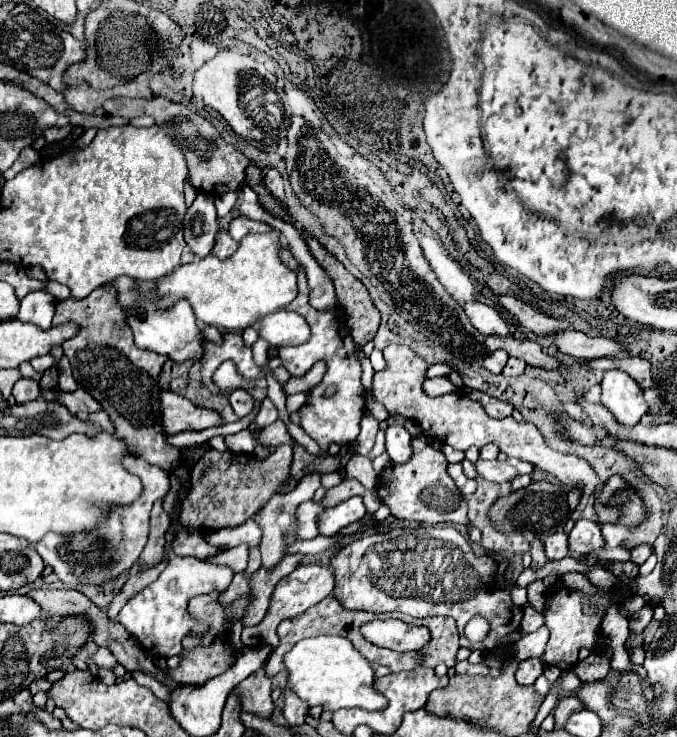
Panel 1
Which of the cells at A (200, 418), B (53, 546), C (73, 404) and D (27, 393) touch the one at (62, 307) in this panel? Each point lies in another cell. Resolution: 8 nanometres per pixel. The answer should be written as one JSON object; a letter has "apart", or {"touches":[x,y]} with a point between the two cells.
{"A":{"touches":[161,414]},"B":{"touches":[151,463]},"C":{"touches":[91,396]},"D":"apart"}

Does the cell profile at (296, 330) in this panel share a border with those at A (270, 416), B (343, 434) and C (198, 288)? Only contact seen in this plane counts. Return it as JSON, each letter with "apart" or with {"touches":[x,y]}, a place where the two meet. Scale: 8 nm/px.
{"A":"apart","B":{"touches":[309,328]},"C":{"touches":[269,314]}}

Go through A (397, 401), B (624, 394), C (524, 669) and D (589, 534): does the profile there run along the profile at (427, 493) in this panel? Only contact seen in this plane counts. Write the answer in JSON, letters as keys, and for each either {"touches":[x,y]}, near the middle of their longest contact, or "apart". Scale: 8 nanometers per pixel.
{"A":{"touches":[426,435]},"B":"apart","C":"apart","D":"apart"}

